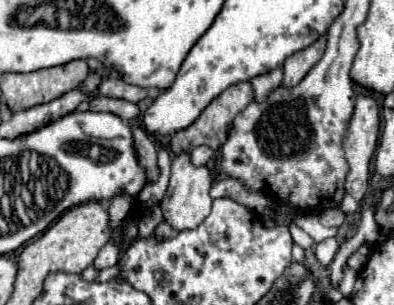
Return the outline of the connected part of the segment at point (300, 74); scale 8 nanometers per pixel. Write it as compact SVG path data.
M321 36L309 48L289 56L283 64L283 82L281 82L281 86L283 88L297 86L305 78L305 74L317 64L317 60L323 56L323 50L325 50L325 36Z

